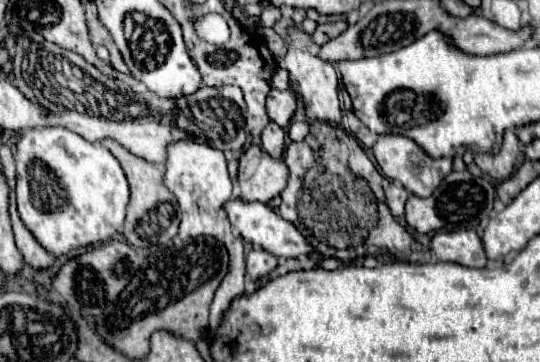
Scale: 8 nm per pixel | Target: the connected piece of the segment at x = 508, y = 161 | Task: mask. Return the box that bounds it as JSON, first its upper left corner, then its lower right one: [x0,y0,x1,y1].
[474,130,520,180]

